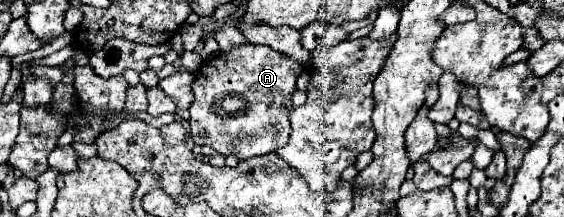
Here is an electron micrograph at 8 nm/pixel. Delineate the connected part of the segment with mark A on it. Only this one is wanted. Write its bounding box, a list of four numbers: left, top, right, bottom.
[190,46,302,160]

